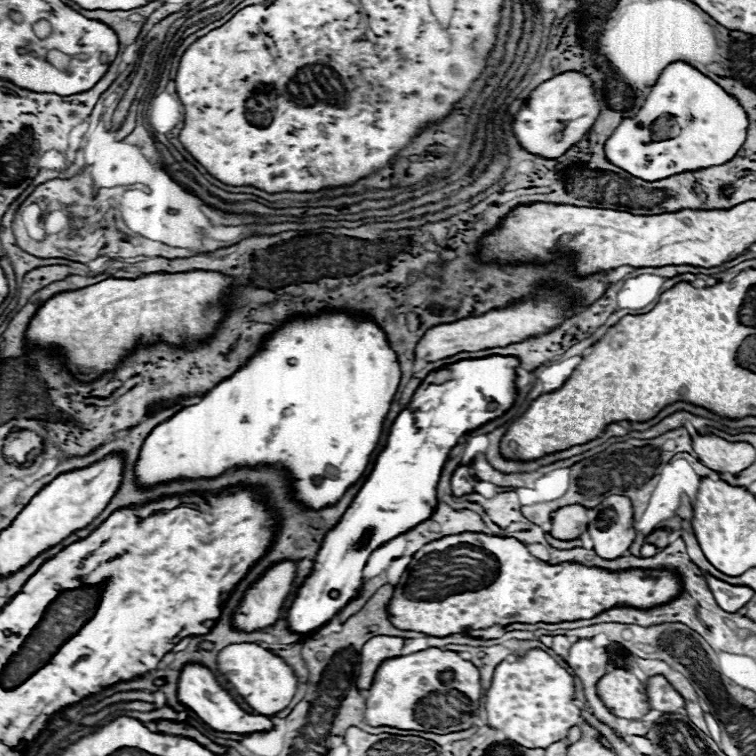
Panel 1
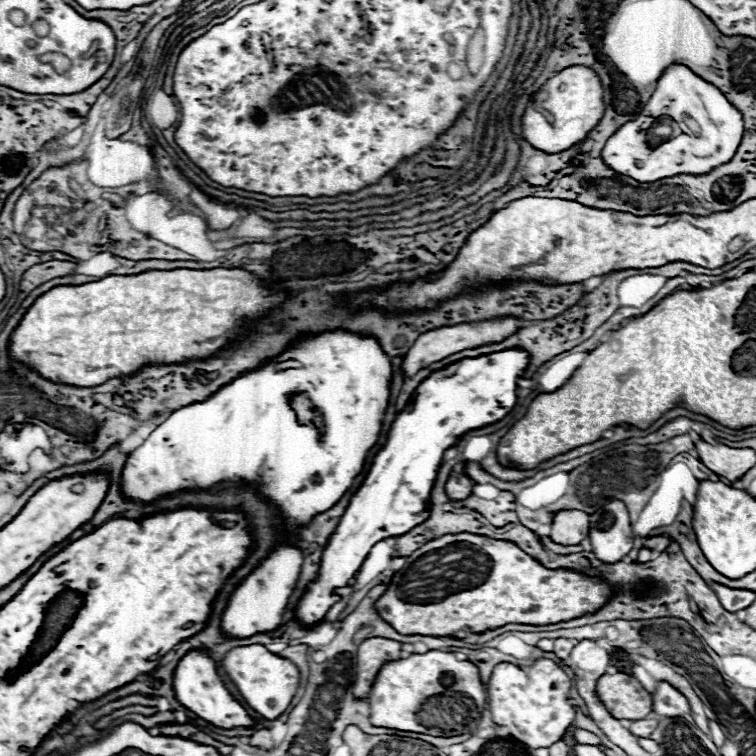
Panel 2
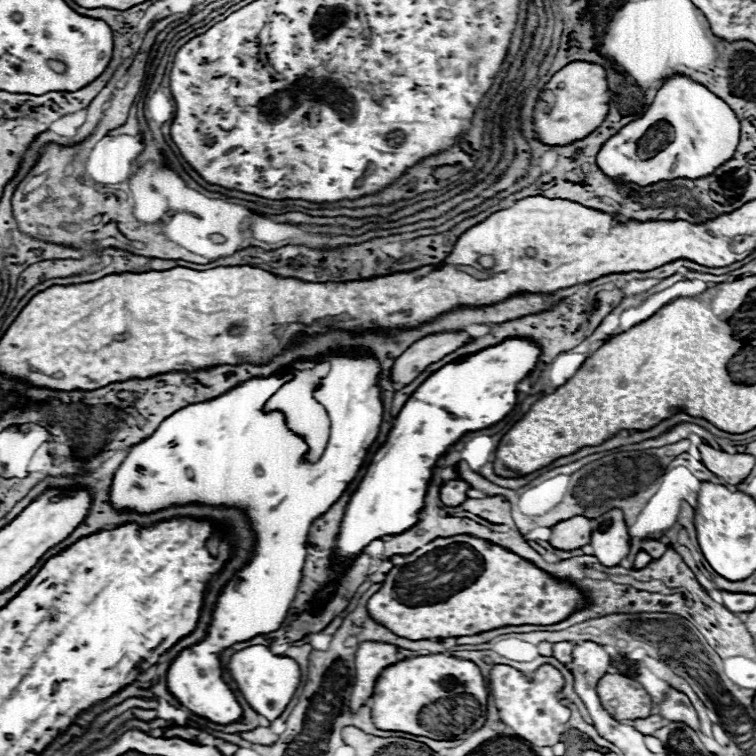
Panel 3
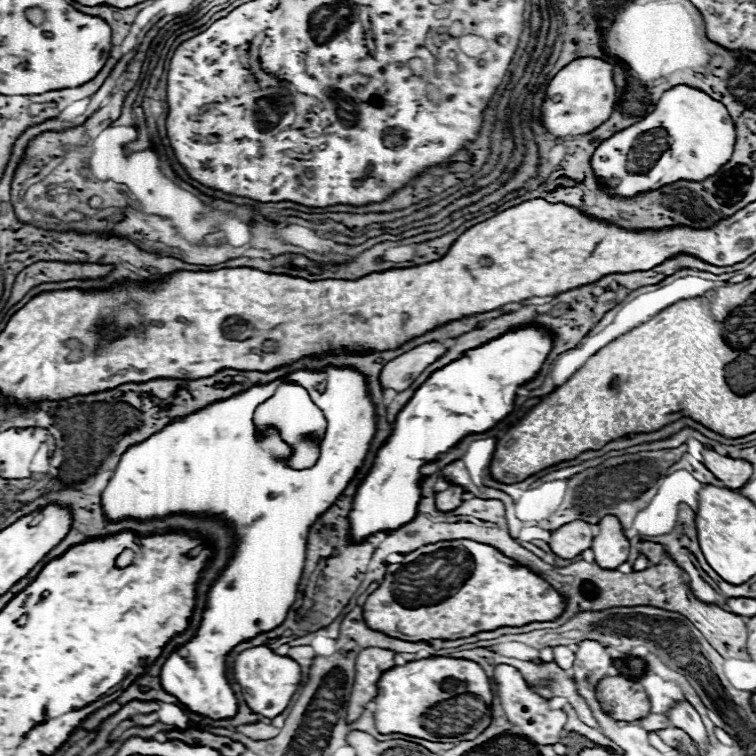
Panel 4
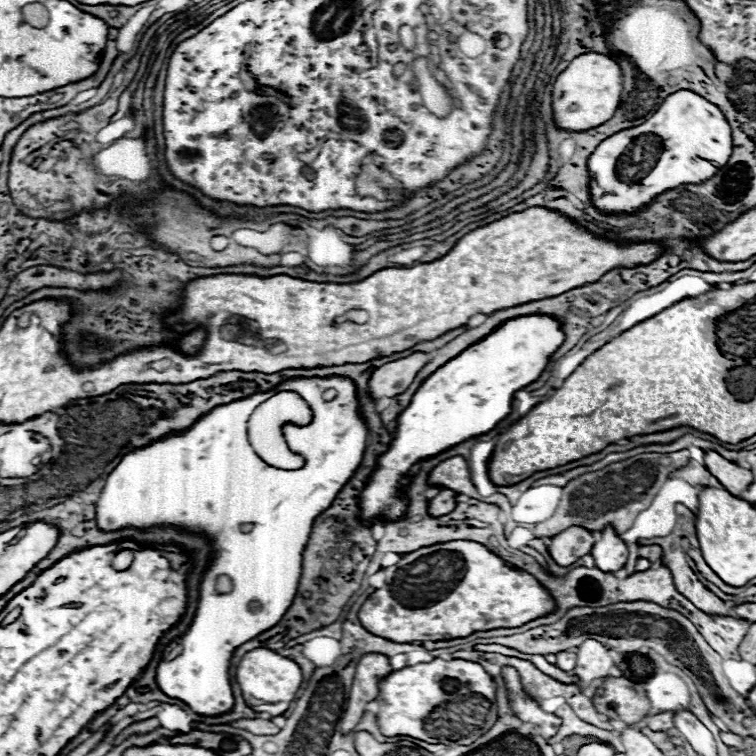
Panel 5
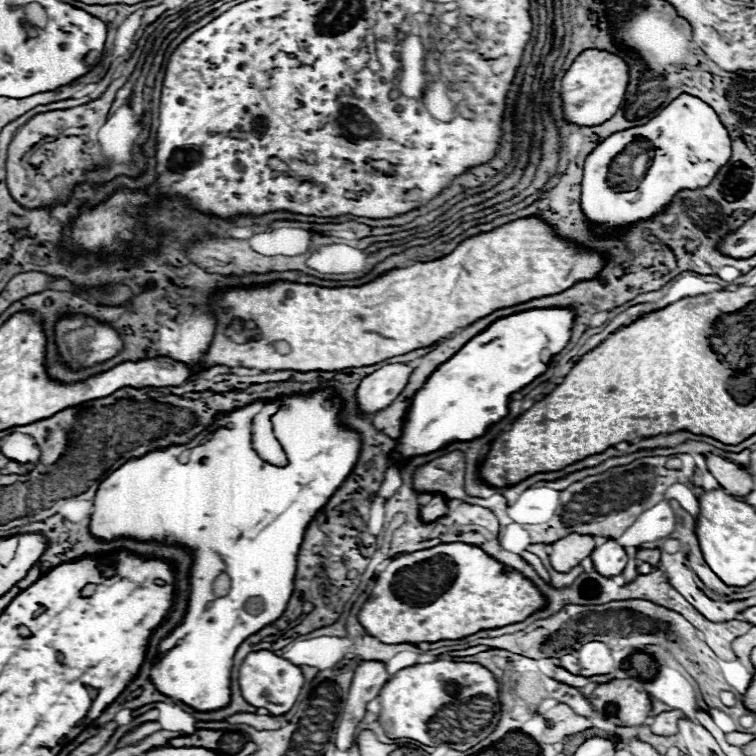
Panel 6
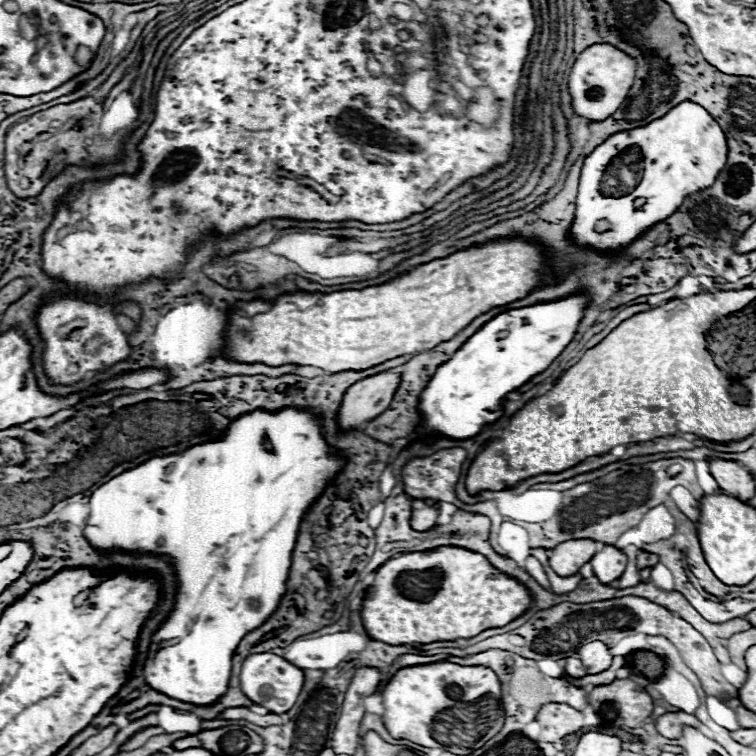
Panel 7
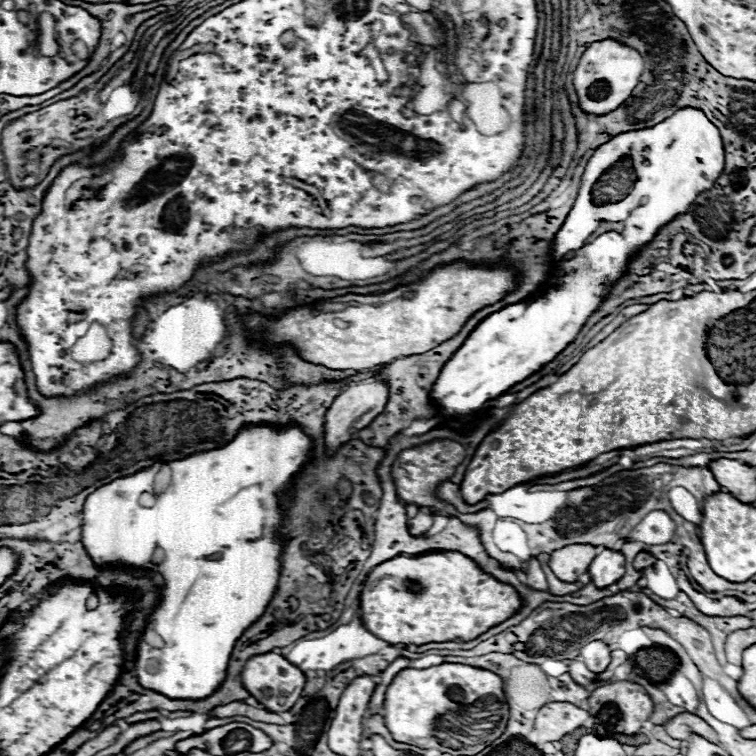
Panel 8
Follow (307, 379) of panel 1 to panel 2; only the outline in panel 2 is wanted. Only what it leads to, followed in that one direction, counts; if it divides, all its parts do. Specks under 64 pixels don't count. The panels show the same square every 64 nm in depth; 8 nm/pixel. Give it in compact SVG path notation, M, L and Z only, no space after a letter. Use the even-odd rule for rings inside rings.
M346 330L312 334L292 344L276 358L270 358L254 372L244 372L238 380L224 384L218 392L214 392L214 396L172 412L150 432L144 444L130 454L122 470L122 492L136 502L154 502L156 498L170 496L178 490L214 488L222 482L230 484L238 480L246 480L250 484L258 482L262 486L262 494L286 516L288 528L308 524L312 516L332 508L352 486L354 478L364 470L366 456L380 436L382 418L390 402L392 374L392 360L374 336L350 334ZM286 360L300 362L300 368L280 368ZM290 392L306 392L308 398L322 410L322 438L316 426L298 424L296 412L288 404Z

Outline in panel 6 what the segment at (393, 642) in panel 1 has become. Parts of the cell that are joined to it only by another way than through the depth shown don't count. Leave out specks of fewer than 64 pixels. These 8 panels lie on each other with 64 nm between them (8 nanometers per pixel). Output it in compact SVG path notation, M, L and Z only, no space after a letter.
M364 660L356 668L354 680L350 684L348 698L346 698L346 704L344 704L342 720L340 720L338 730L336 730L336 746L338 746L338 750L348 750L350 748L350 744L354 742L356 726L364 718L366 704L372 698L378 696L380 688L386 684L386 680L388 680L388 670L386 670L384 662Z

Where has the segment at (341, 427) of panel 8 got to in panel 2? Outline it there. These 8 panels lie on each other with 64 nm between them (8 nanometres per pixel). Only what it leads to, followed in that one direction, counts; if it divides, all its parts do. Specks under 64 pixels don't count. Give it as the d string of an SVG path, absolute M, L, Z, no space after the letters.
M506 316L506 318L494 318L494 320L482 320L482 322L470 322L470 324L454 324L454 326L446 326L446 328L434 328L426 334L422 334L414 346L410 348L410 352L404 358L404 374L410 378L414 376L418 370L430 366L432 362L444 360L446 356L452 356L454 352L462 352L462 350L470 350L470 348L478 348L482 344L494 344L494 342L502 342L504 338L508 338L510 334L514 334L518 328L522 328L526 324L526 320L522 318L514 318L514 316Z

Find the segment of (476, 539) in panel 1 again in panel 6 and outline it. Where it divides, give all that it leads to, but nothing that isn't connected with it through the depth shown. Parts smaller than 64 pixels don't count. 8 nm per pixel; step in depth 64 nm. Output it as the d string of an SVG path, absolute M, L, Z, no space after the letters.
M450 542L438 544L434 548L400 554L398 560L390 562L378 574L378 586L372 590L370 598L358 612L360 624L386 644L418 644L418 642L438 642L438 640L460 640L480 630L502 628L516 624L532 616L546 606L544 594L520 572L506 570L504 564L482 552L474 544Z

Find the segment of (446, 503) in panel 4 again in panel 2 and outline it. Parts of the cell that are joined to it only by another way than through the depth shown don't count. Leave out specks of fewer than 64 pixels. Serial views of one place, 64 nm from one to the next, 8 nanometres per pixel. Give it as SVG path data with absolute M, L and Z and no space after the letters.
M460 472L460 474L448 478L446 494L450 500L464 500L466 496L472 494L472 486L474 486L474 482L464 472Z

